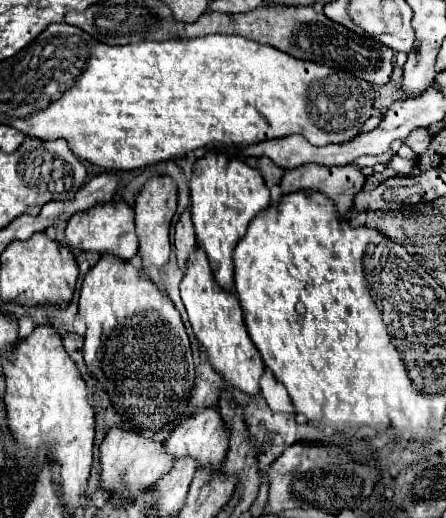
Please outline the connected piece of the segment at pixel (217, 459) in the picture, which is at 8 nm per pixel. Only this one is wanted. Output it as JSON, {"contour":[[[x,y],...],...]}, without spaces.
{"contour":[[[201,407],[199,411],[195,411],[193,415],[185,417],[171,433],[171,437],[167,439],[167,449],[175,455],[175,459],[183,457],[183,455],[191,455],[197,459],[199,467],[205,467],[209,465],[213,471],[217,471],[225,459],[225,453],[227,453],[227,425],[225,421],[221,419],[219,415],[219,409],[215,407]]]}

